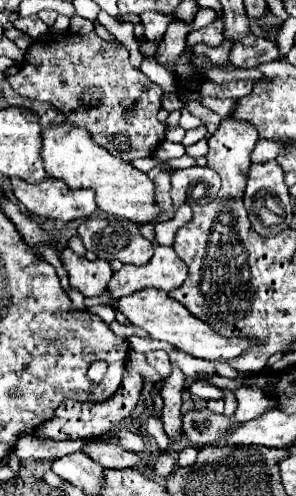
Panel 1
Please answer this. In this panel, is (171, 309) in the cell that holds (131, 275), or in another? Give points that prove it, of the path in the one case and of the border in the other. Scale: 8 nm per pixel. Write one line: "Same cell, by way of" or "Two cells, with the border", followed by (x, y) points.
Two cells, with the border (117, 309), (118, 302), (121, 297), (129, 296), (134, 292), (139, 292), (140, 290), (149, 287), (161, 289), (161, 291), (166, 291), (169, 293)

